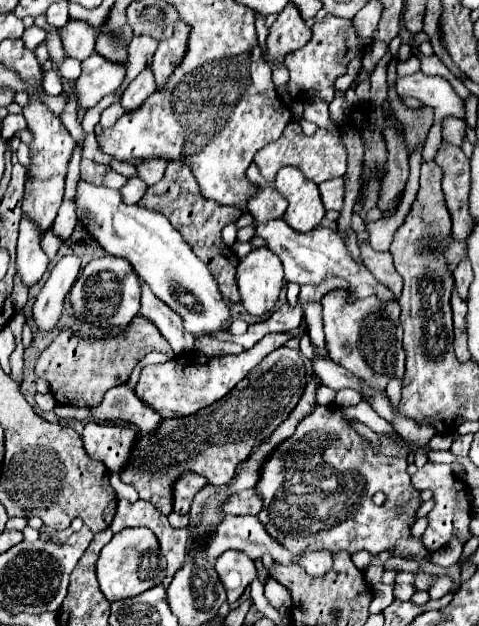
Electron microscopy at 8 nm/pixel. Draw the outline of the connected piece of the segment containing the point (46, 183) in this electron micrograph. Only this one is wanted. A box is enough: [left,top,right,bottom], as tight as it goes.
[22,93,76,233]

